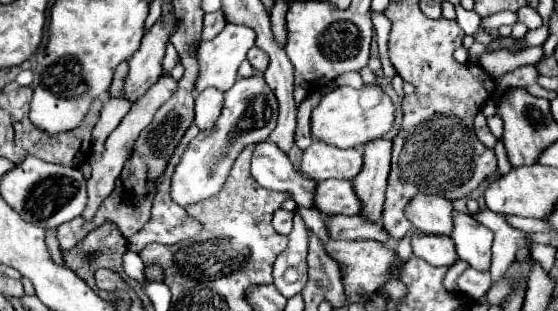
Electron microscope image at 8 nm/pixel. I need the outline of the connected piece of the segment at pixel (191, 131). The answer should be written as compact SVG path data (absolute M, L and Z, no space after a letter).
M192 124L192 126L186 130L186 134L182 136L182 140L180 140L180 144L176 146L174 154L170 156L168 166L166 166L164 174L162 174L162 176L160 176L160 180L158 180L158 188L156 188L156 198L154 198L154 204L152 204L152 214L150 214L150 220L144 224L144 228L142 228L138 234L134 234L134 236L128 240L128 248L130 248L132 252L140 252L140 250L142 250L146 244L150 244L150 242L160 242L160 244L176 244L176 242L182 242L182 240L188 240L188 238L198 236L198 232L202 230L202 224L200 224L198 220L190 218L182 206L178 206L176 202L172 202L170 192L168 192L168 190L170 190L170 178L172 178L174 166L178 164L180 156L184 154L184 150L188 148L190 140L192 140L192 138L194 138L198 132L200 132L200 130L198 130L198 126L194 126L194 124Z

